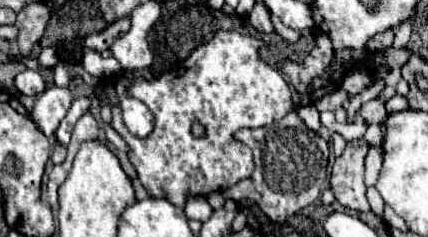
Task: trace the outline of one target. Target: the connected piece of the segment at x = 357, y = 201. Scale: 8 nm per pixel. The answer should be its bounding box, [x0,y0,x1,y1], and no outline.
[330,141,370,211]

